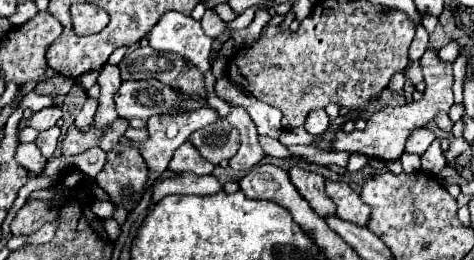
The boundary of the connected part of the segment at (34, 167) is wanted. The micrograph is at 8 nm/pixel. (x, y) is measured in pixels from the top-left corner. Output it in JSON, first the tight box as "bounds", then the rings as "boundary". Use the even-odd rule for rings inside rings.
{"bounds":[16,142,46,176],"boundary":[[[34,142],[30,144],[20,144],[18,146],[18,152],[16,152],[16,160],[28,168],[28,172],[40,176],[44,172],[44,166],[46,166],[46,158],[40,154],[38,146]]]}

